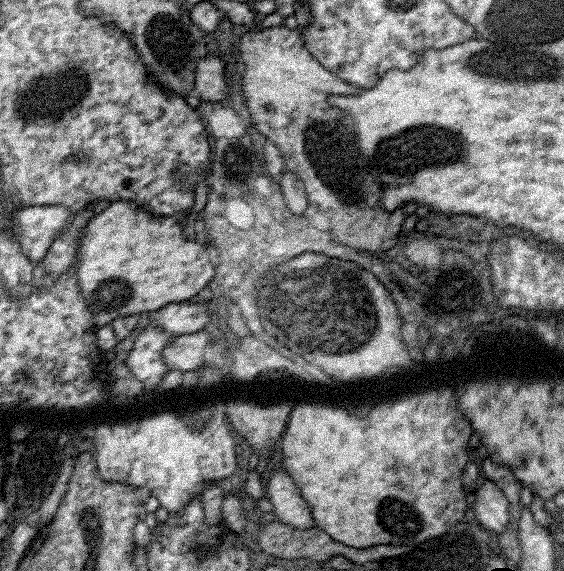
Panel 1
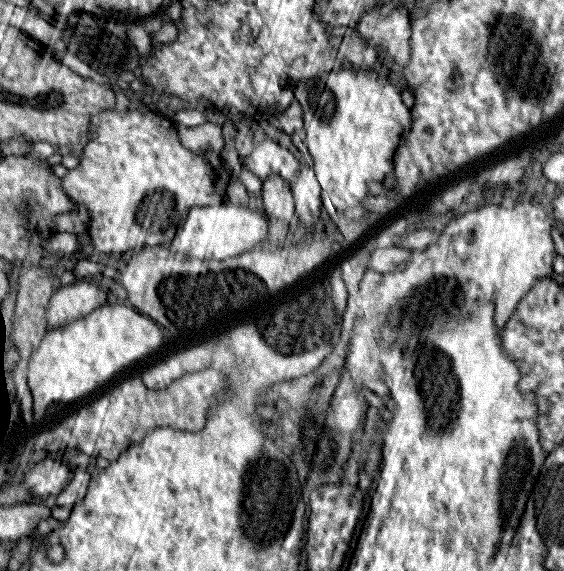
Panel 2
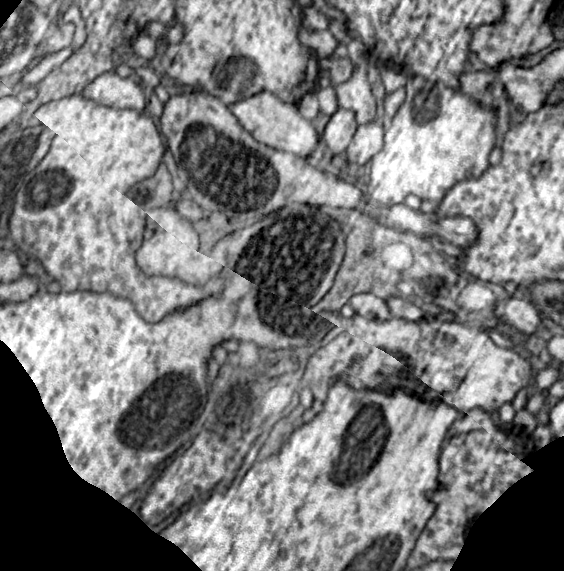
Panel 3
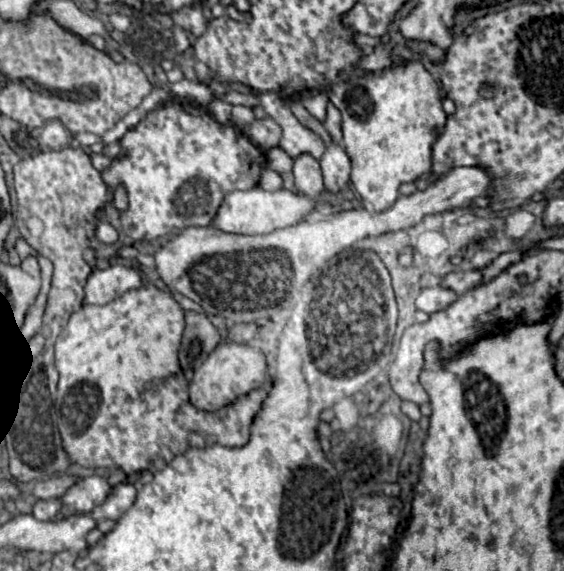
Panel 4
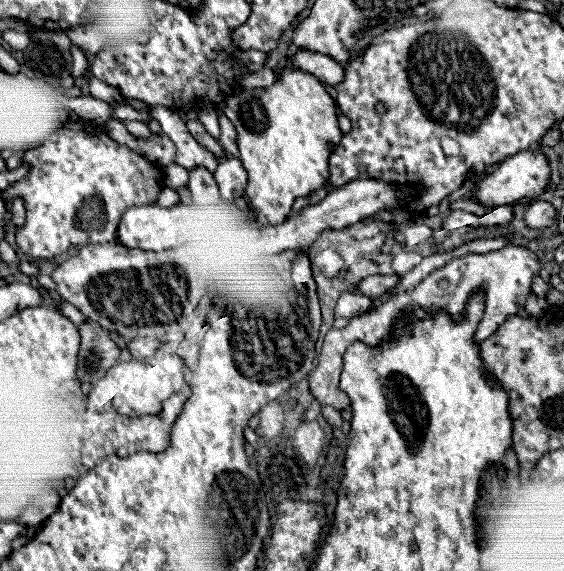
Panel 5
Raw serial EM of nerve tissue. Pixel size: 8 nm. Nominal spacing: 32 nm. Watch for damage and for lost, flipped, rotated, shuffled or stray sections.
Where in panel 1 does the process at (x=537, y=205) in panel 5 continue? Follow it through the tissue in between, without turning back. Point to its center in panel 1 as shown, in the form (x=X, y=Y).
(x=207, y=14)

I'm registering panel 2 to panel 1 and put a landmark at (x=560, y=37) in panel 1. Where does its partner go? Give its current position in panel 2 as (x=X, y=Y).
(x=540, y=538)

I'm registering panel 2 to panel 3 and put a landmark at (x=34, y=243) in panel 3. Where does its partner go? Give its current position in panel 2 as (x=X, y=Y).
(x=56, y=438)

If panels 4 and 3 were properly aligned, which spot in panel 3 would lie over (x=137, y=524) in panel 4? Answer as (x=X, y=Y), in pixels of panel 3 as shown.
(x=17, y=318)

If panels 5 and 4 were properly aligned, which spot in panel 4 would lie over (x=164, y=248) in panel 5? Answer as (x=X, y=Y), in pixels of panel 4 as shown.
(x=268, y=231)

